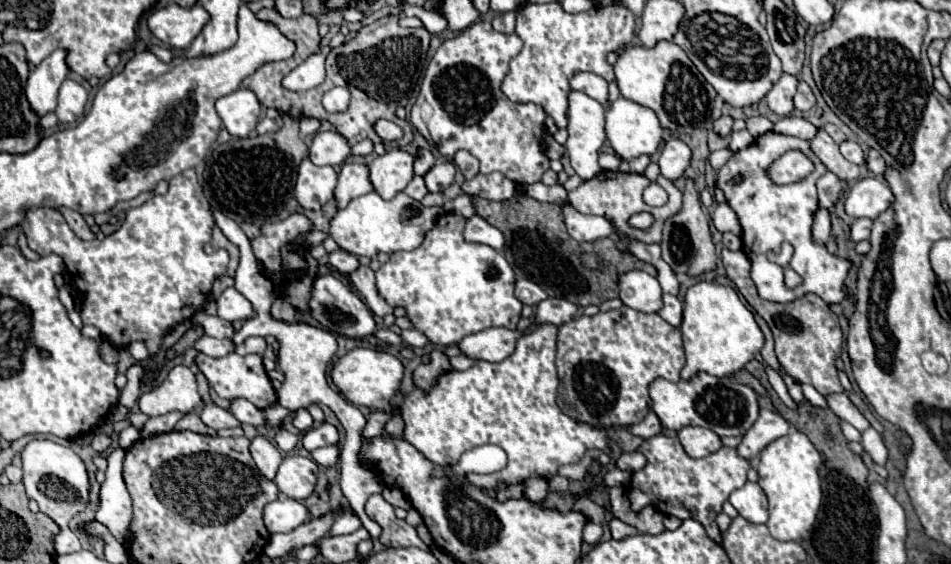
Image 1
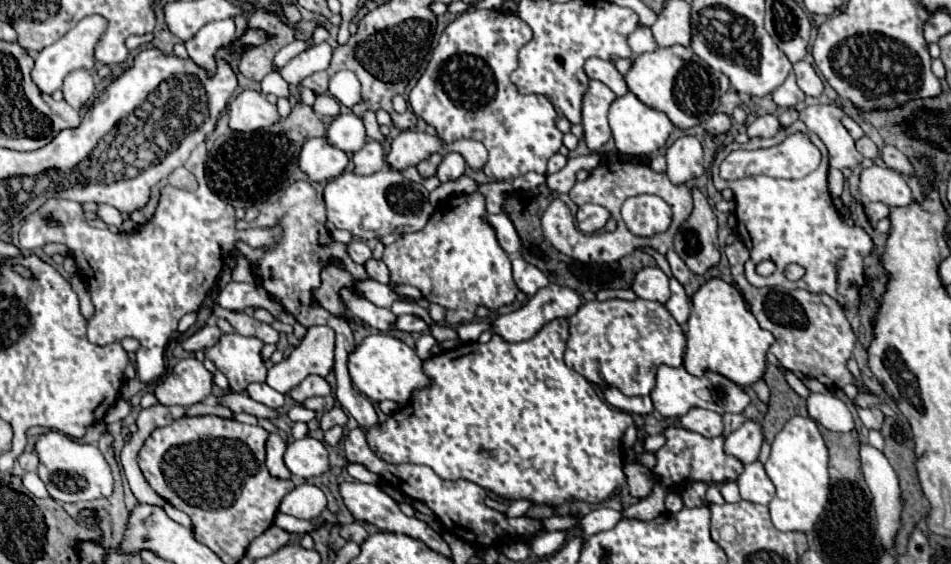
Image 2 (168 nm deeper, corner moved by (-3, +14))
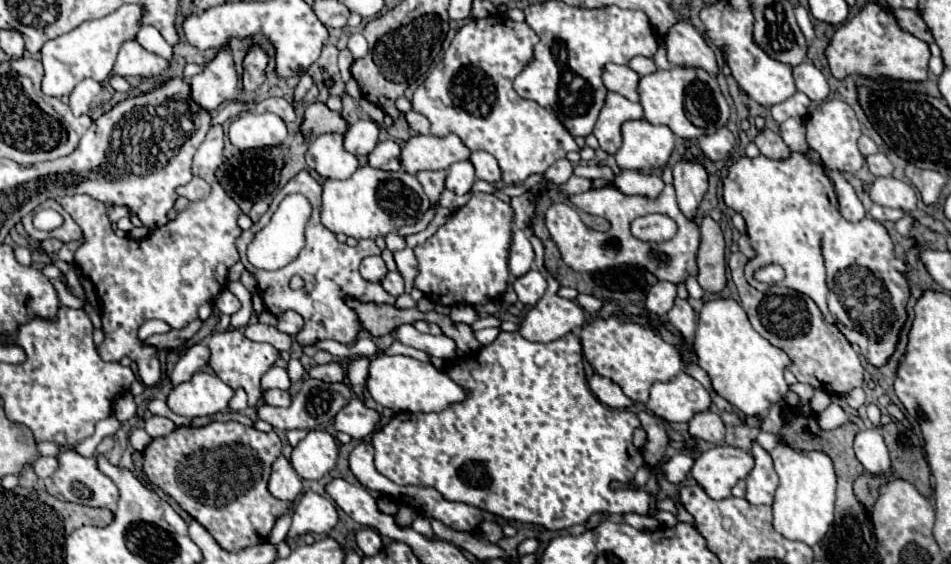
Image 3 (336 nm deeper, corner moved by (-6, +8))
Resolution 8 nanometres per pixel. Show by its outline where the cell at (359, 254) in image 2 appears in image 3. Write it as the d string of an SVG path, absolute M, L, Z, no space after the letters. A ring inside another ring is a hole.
M368 256L368 258L364 258L364 262L360 266L360 274L370 282L380 282L386 272L388 272L388 268L380 256Z

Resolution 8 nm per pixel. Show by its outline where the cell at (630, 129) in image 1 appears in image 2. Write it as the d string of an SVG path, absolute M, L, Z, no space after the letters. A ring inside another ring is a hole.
M631 92L617 98L611 104L609 126L613 130L615 146L617 146L619 154L623 154L623 156L651 156L651 154L655 154L659 148L665 146L665 142L673 130L671 120L663 112L657 112L657 110L641 104L641 100L637 100L637 96L633 96Z

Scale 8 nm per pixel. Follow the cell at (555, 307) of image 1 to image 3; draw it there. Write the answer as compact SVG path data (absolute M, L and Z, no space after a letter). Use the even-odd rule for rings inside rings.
M530 236L530 242L532 242L532 246L534 246L534 252L536 252L536 266L538 266L538 270L546 276L546 280L548 280L548 288L546 288L546 294L538 300L538 304L526 314L526 318L520 322L520 328L518 328L518 332L524 336L524 338L528 338L530 342L552 342L552 340L558 340L558 338L562 338L564 334L568 334L568 332L574 332L574 330L578 330L582 324L584 324L584 310L576 304L576 302L572 302L572 300L568 300L568 298L562 298L560 294L558 294L558 290L560 290L560 284L544 270L544 248L542 248L542 242L536 238L536 236Z

